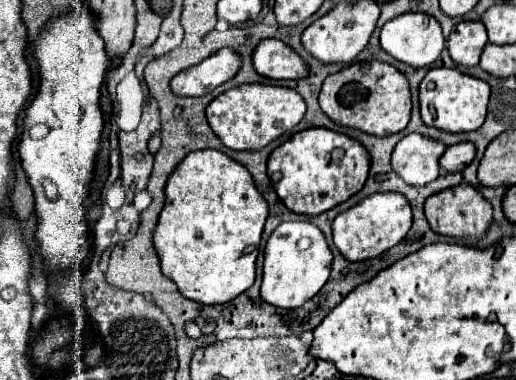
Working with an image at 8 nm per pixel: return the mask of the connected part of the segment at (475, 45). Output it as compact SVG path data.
M461 21L449 35L447 49L451 59L461 67L479 65L483 47L487 45L487 31L481 21Z

